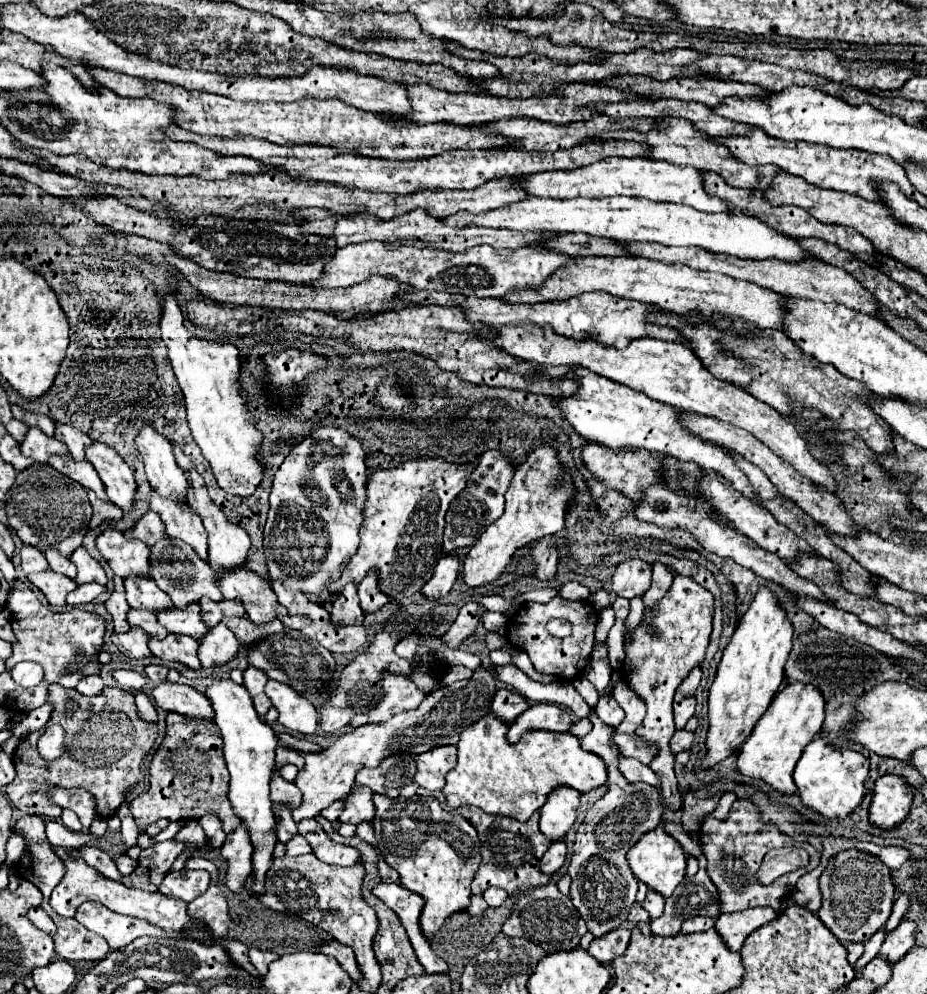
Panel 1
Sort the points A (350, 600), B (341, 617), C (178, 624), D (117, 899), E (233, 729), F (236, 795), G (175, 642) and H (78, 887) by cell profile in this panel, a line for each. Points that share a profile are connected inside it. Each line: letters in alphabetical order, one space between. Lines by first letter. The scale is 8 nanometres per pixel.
A B
C
D H
E F
G

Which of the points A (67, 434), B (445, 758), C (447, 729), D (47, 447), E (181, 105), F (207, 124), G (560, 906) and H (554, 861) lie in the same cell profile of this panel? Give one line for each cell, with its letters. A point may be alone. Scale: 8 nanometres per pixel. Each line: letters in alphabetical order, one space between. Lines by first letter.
A
B
C
D
E F
G
H

